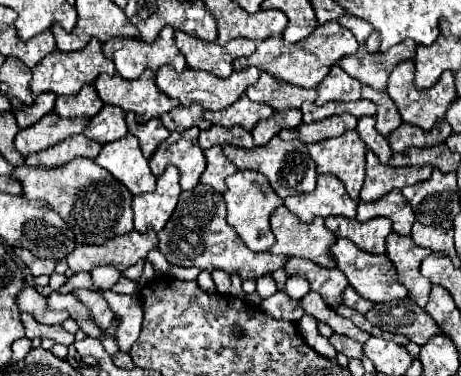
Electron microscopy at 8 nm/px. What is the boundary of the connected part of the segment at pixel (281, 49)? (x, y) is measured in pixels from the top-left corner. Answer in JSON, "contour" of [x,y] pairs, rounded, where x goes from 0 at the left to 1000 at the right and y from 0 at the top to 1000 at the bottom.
{"contour":[[[720,56],[720,61],[685,72],[685,82],[651,114],[651,125],[646,125],[646,114],[620,120],[612,109],[612,98],[573,104],[568,114],[560,114],[555,136],[542,152],[534,152],[534,173],[551,173],[564,189],[577,189],[577,194],[594,199],[594,210],[603,210],[603,215],[620,215],[629,226],[677,237],[711,199],[720,173],[729,173],[746,146],[764,146],[772,136],[777,136],[777,114],[772,114],[772,98],[764,93],[764,82],[742,72],[738,61]]]}

